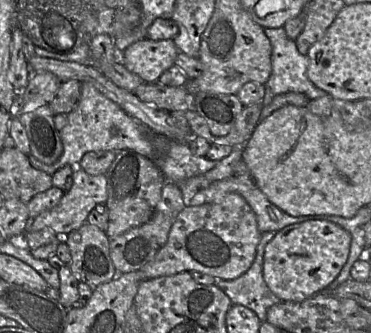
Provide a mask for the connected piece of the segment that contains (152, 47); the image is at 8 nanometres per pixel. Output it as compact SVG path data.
M144 38L128 46L119 59L132 73L145 83L158 82L167 69L175 65L179 49L172 39L151 40Z

